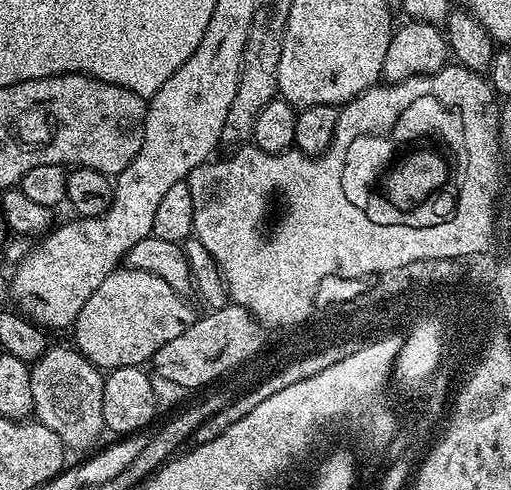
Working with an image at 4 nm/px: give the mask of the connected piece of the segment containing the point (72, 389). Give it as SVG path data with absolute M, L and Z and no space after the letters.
M44 355L30 362L29 388L33 391L33 417L54 431L64 448L87 449L105 433L102 419L104 374L88 357Z

